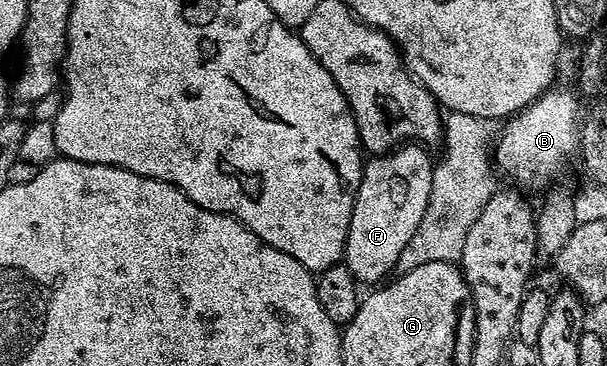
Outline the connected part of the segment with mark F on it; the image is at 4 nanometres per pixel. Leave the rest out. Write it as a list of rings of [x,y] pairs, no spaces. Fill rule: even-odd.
[[[406,144],[388,154],[370,157],[362,165],[343,259],[354,282],[384,283],[396,271],[403,247],[415,236],[415,228],[419,228],[427,212],[433,183],[435,162],[425,150],[421,144]]]

